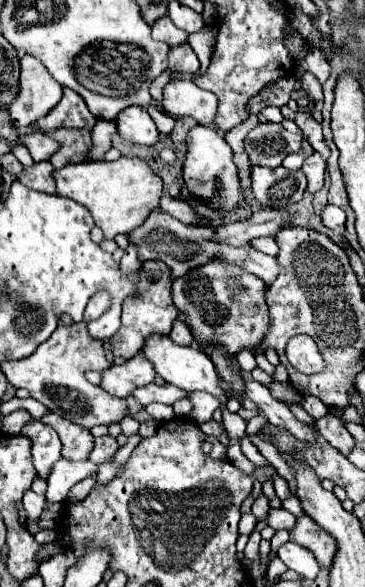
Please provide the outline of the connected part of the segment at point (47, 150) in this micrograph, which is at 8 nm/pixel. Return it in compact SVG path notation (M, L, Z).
M21 133L19 139L27 145L27 149L29 149L29 153L31 153L31 157L33 157L35 163L39 163L39 161L49 161L51 155L57 153L59 147L61 147L55 139L43 135L43 133L31 133L31 135Z

